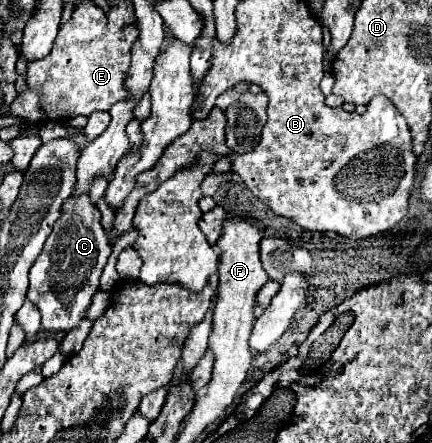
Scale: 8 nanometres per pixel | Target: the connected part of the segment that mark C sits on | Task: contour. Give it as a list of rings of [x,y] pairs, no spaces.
[[[87,194],[79,196],[79,200],[67,200],[41,256],[29,270],[27,298],[41,310],[41,324],[47,332],[69,334],[85,320],[91,298],[99,290],[99,278],[109,254],[111,244],[101,228],[101,212],[97,206]]]

